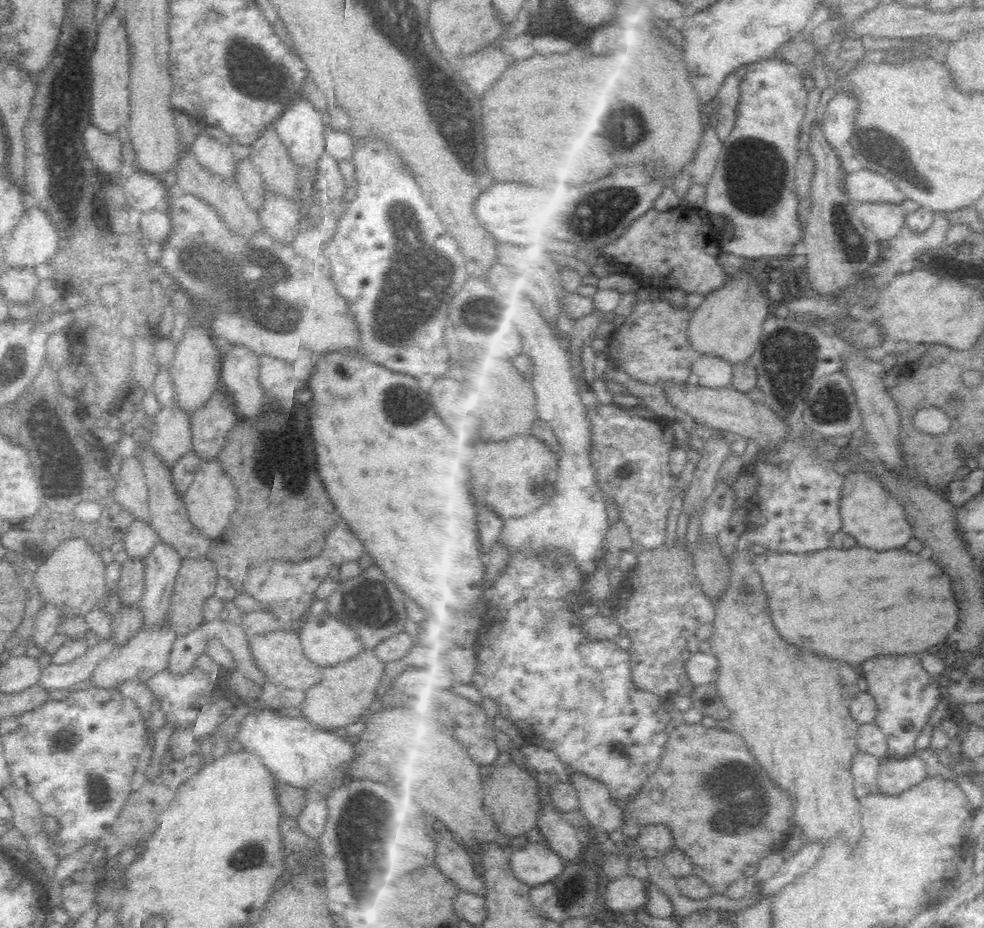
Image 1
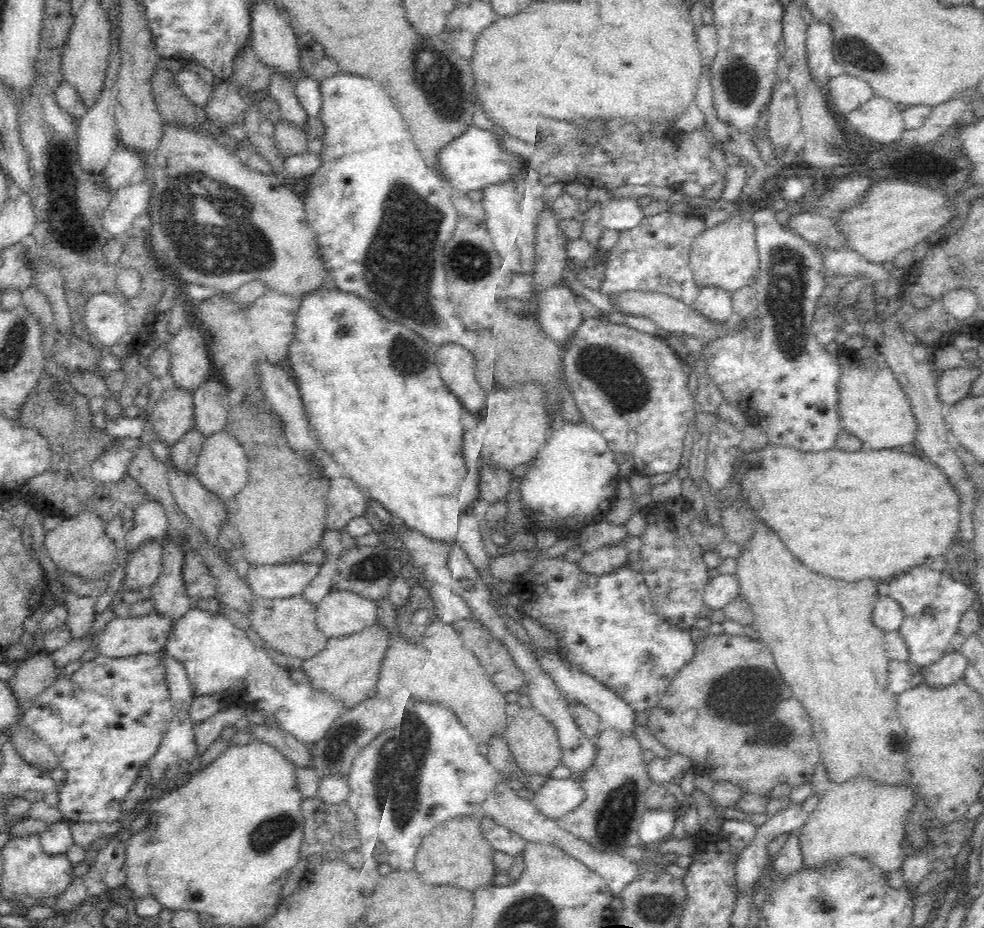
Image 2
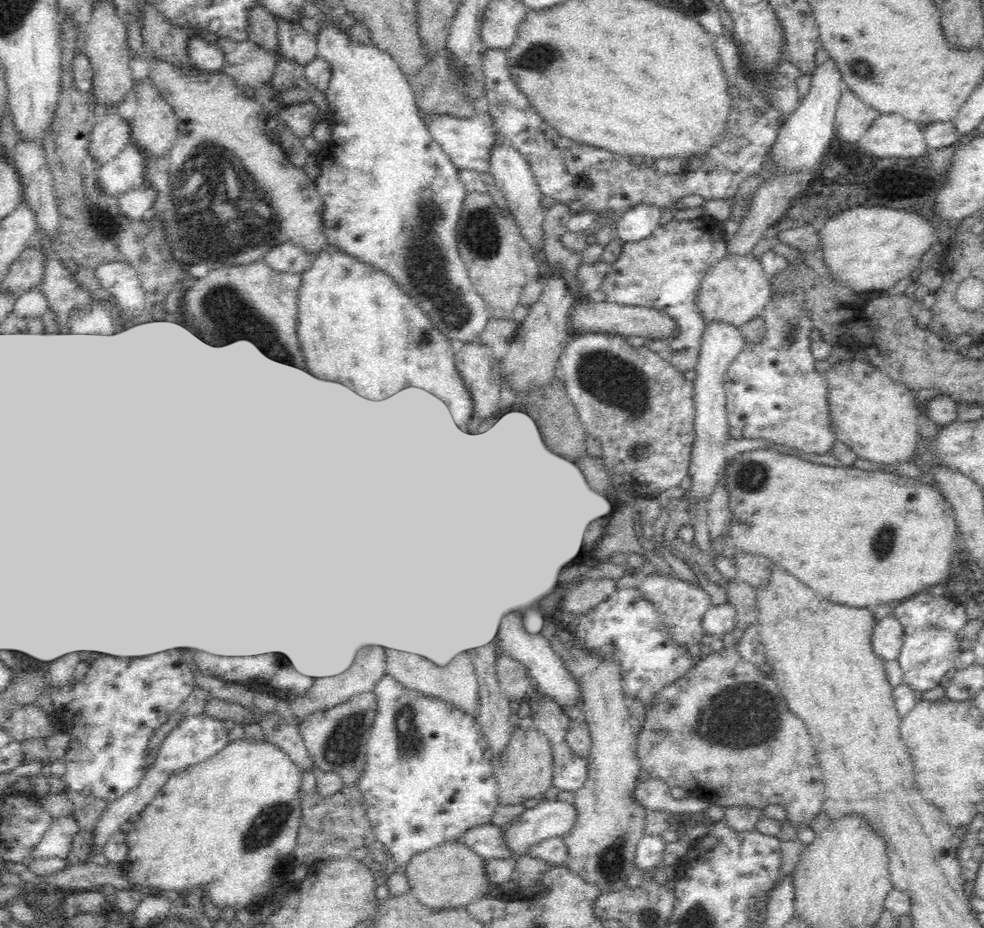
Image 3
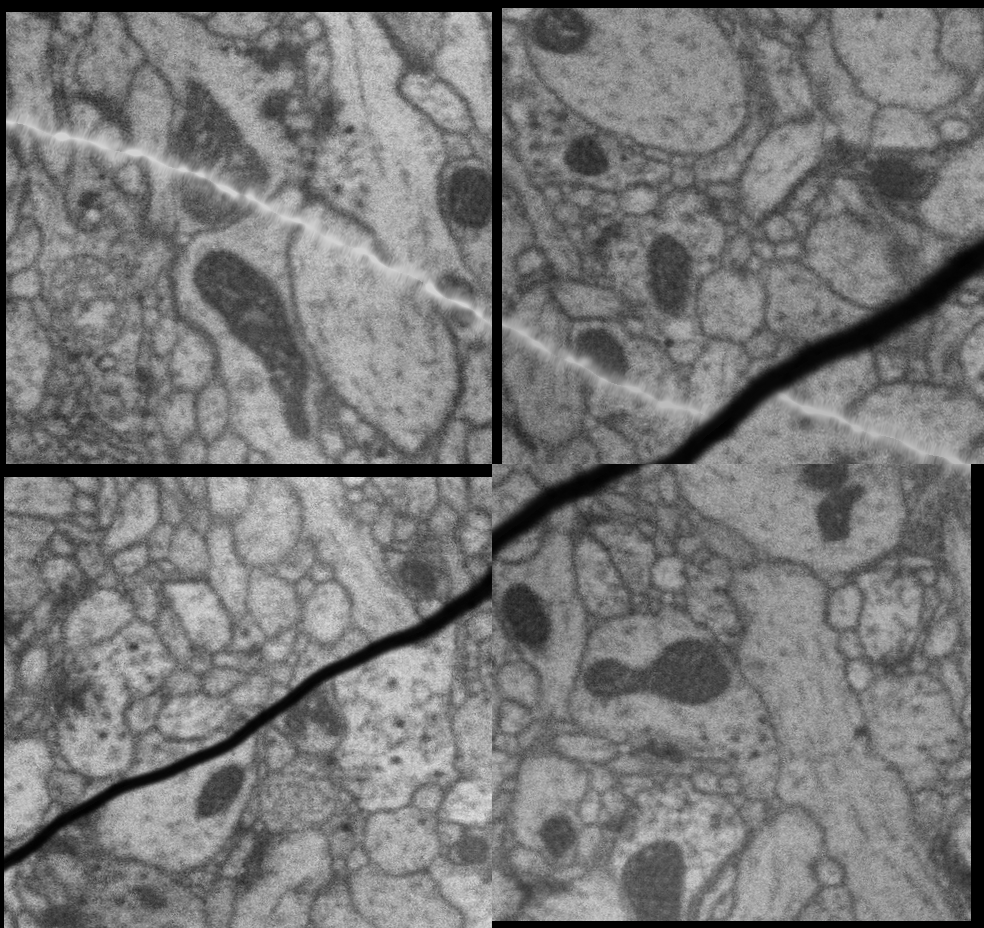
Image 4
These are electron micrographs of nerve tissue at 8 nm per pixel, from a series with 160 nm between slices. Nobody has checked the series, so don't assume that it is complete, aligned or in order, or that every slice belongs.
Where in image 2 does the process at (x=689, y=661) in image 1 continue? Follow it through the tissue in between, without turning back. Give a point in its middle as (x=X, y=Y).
(x=724, y=591)

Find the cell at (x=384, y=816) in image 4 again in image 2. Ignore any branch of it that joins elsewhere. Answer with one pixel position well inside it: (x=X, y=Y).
(x=456, y=853)

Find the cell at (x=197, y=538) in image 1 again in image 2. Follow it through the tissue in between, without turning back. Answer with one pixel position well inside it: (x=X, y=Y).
(x=206, y=510)

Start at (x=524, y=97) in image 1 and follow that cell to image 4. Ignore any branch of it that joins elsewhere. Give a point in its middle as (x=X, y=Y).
(x=642, y=61)

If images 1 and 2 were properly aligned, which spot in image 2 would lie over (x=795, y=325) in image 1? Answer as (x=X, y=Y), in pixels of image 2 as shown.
(x=795, y=232)

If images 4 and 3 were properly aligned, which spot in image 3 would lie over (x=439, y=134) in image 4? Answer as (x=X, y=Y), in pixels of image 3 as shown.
(x=443, y=164)

